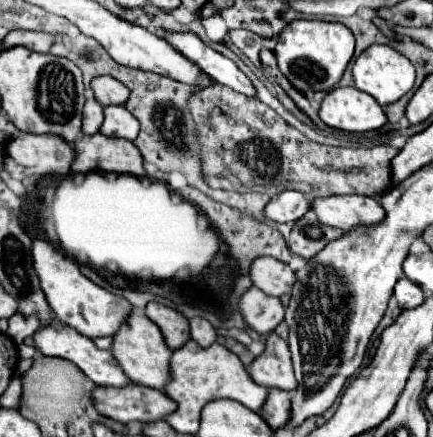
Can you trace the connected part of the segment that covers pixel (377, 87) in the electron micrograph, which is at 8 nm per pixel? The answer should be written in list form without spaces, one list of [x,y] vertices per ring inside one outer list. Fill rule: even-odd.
[[[374,44],[370,48],[366,48],[354,62],[352,66],[352,74],[354,74],[354,84],[358,90],[370,94],[380,106],[388,106],[396,100],[400,100],[408,90],[412,90],[414,80],[416,80],[416,72],[412,62],[402,56],[400,52],[396,52],[390,46],[380,46]]]

